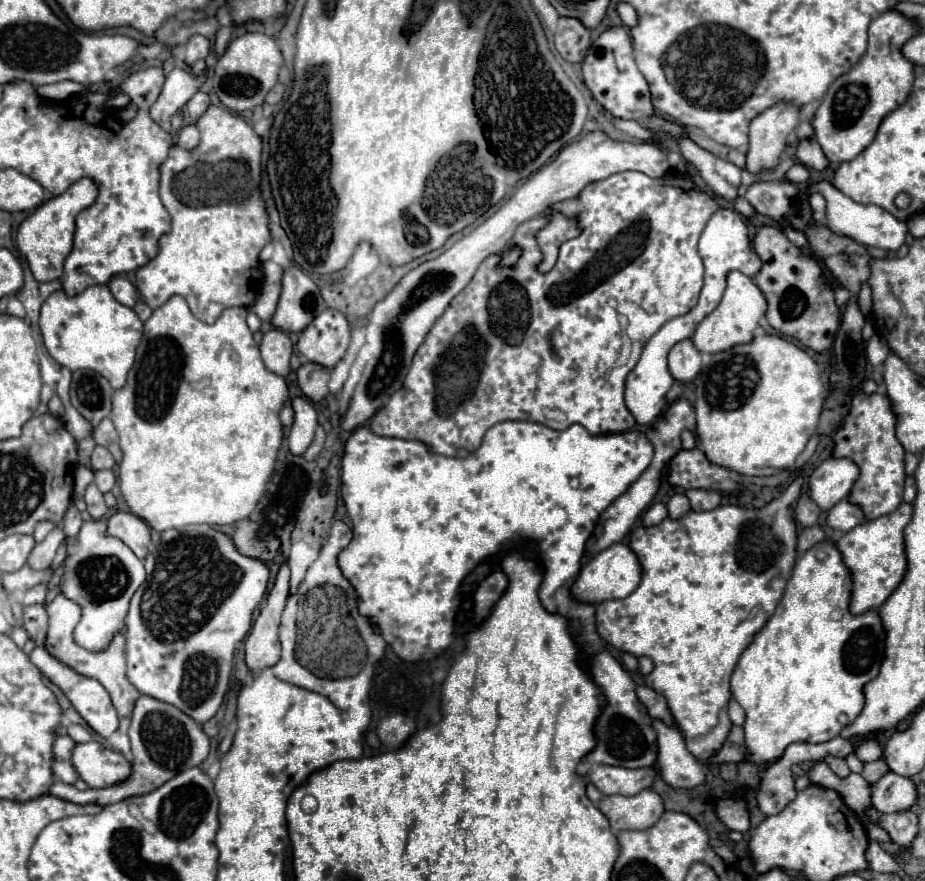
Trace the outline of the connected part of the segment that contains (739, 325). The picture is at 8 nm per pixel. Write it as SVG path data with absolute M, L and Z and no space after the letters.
M730 271L730 275L726 277L726 291L722 301L710 315L706 315L706 319L702 319L702 323L698 323L692 335L692 343L702 353L718 353L740 343L750 343L754 329L760 317L764 317L764 313L766 313L766 299L754 285L754 281L740 271Z

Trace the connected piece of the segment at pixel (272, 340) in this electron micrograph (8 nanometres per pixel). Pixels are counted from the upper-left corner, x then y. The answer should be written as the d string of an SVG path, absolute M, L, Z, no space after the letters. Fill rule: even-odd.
M270 329L264 333L262 343L260 343L260 353L262 353L262 361L264 365L280 375L286 377L290 373L290 355L292 355L294 347L290 337L280 331L280 329Z

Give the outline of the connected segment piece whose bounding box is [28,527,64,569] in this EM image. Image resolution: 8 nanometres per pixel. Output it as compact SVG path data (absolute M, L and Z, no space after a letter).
M54 527L46 535L44 541L40 541L40 543L34 545L34 549L32 549L30 557L28 557L28 565L32 569L46 569L46 567L50 567L52 565L52 559L56 555L56 549L62 543L62 539L64 539L62 527Z

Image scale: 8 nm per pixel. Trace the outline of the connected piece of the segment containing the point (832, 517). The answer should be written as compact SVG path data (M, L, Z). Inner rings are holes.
M848 499L840 501L838 505L834 505L830 511L828 511L828 517L826 517L826 523L832 527L832 529L838 529L838 531L850 531L854 529L856 525L864 523L864 515L860 511L860 507L848 503Z

